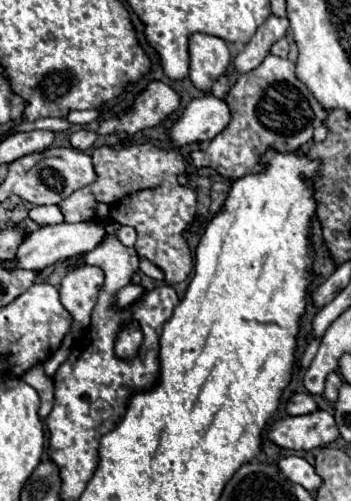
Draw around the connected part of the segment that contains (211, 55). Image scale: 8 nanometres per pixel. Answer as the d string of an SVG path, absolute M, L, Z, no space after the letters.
M206 33L190 35L190 79L200 91L210 93L214 79L226 71L228 63L230 49L224 39Z

